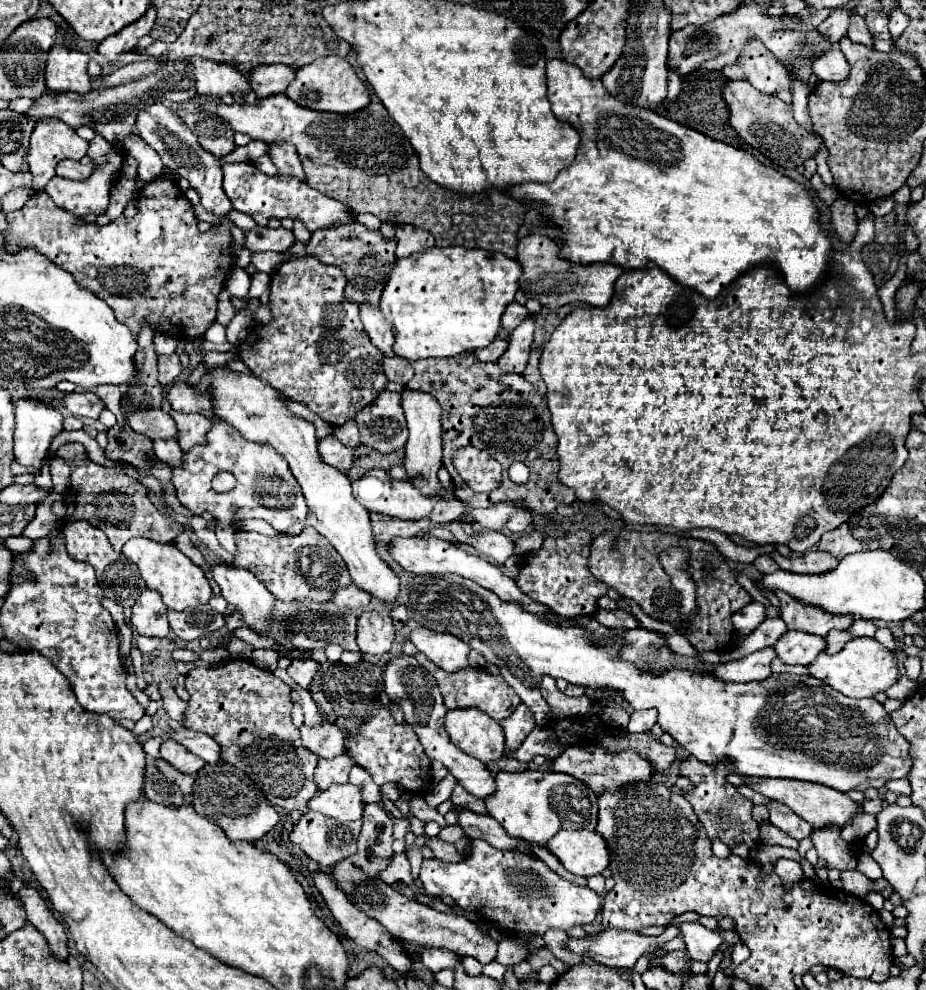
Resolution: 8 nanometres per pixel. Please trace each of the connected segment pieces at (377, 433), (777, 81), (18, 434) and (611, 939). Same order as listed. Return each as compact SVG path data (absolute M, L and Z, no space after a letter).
M381 391L377 399L365 405L355 417L361 433L361 445L381 453L397 451L407 441L407 425L399 393Z
M751 41L751 45L743 49L743 57L723 69L723 75L731 81L747 81L765 95L777 95L781 89L791 89L793 85L793 75L783 65L777 65L775 57L771 57L759 41Z
M19 399L17 407L15 407L15 419L17 419L17 425L15 425L15 461L21 467L35 469L35 475L39 475L47 463L45 455L49 451L51 439L55 435L59 435L63 429L63 415L57 409L49 409L43 403L37 403L33 399Z
M669 925L659 937L645 937L633 931L599 931L595 935L589 935L585 939L571 939L567 941L567 947L577 953L591 953L597 957L599 963L605 963L611 967L625 967L633 969L637 959L645 955L655 945L665 945L671 939L677 937L677 927Z

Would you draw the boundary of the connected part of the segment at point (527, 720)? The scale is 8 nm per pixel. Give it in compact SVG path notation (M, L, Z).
M523 703L517 705L511 717L501 721L501 727L505 731L505 749L515 749L515 745L519 745L519 741L523 741L523 737L527 737L527 733L531 733L535 727L531 709L527 709Z

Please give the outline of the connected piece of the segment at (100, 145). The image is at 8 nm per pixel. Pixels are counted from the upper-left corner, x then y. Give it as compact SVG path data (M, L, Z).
M95 135L91 141L89 141L89 157L95 165L93 173L89 179L85 181L69 181L69 179L61 179L61 177L53 177L45 191L49 193L49 197L55 201L57 207L65 209L65 211L71 211L75 217L87 217L87 215L103 215L107 211L107 205L109 205L109 195L111 195L111 189L113 185L117 183L117 179L121 177L119 171L123 167L123 161L125 161L125 155L123 151L109 143L105 137L101 135Z

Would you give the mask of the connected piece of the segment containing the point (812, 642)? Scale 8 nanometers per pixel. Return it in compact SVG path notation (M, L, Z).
M787 631L777 639L773 649L787 665L809 665L825 649L825 639L803 631Z

